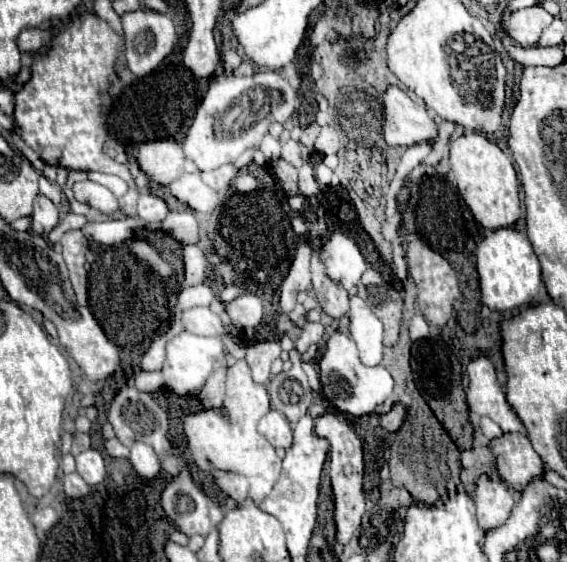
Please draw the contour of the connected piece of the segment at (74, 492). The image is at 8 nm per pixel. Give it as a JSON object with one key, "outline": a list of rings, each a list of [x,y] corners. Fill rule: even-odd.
{"outline":[[[77,472],[65,474],[63,482],[65,482],[65,494],[71,498],[81,498],[81,496],[89,494],[89,486],[85,484],[85,480]]]}

